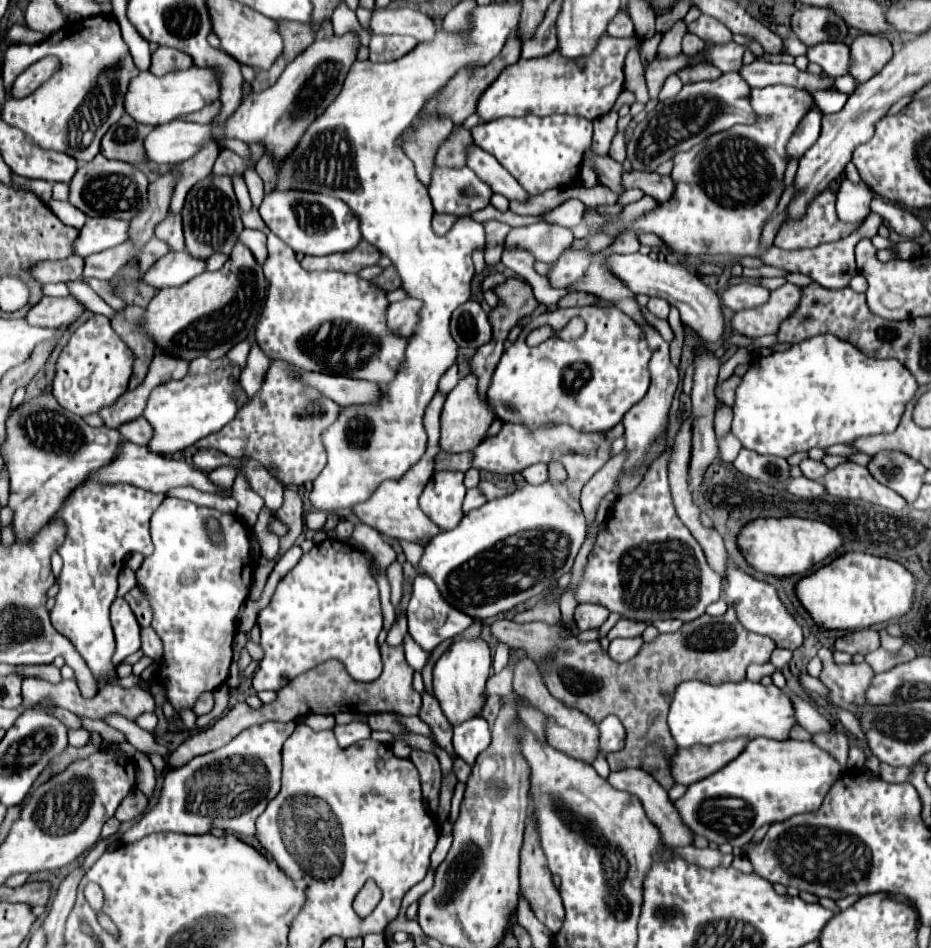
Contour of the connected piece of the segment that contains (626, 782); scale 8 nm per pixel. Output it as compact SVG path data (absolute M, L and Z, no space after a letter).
M641 769L615 771L609 773L607 783L617 791L637 795L647 817L661 829L661 837L667 845L671 843L675 847L691 845L691 831L681 821L675 805L667 797L667 791L661 789L661 785L657 785L655 779L649 777L645 771Z

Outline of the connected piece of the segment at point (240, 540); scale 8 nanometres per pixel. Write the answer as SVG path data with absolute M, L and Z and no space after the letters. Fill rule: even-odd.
M165 497L161 507L151 517L151 539L155 551L143 559L141 567L137 569L137 587L149 599L153 609L151 627L163 641L163 657L159 665L159 681L165 687L167 701L173 705L177 713L183 709L193 709L193 701L205 691L215 691L219 685L227 681L231 653L233 653L233 639L237 633L237 613L241 605L249 597L251 579L255 563L251 559L251 543L249 531L245 523L233 513L221 513L217 509L199 507L191 501ZM215 517L221 521L225 533L225 545L217 547L209 541L205 531L205 519Z

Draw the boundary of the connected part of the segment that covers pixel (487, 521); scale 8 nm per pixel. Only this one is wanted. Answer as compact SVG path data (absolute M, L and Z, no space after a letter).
M517 475L517 485L519 489L513 495L487 501L483 507L469 511L455 529L433 537L419 559L417 571L429 575L445 601L469 617L497 617L557 587L567 559L571 569L585 541L583 511L565 487L553 481L529 485L521 475Z

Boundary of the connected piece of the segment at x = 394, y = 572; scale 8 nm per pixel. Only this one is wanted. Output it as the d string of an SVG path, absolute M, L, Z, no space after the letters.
M395 560L387 569L387 578L389 579L391 587L390 600L392 605L396 608L402 598L402 585L403 585L403 567Z

